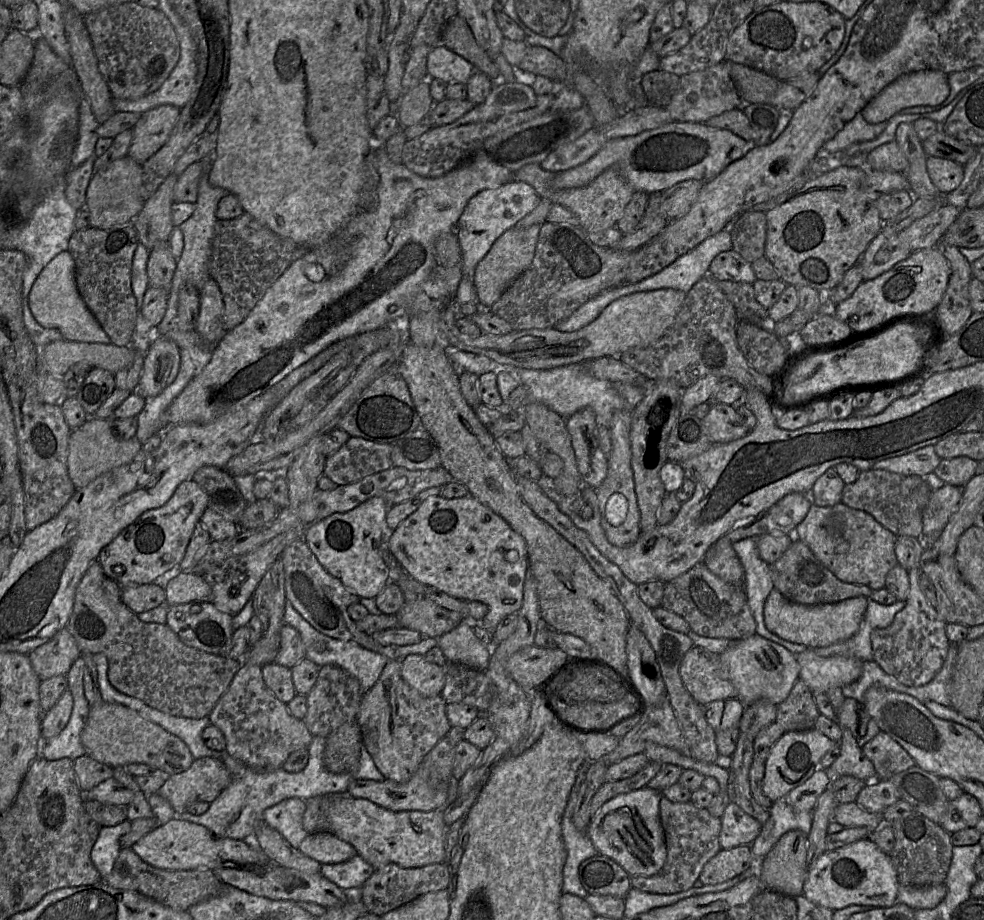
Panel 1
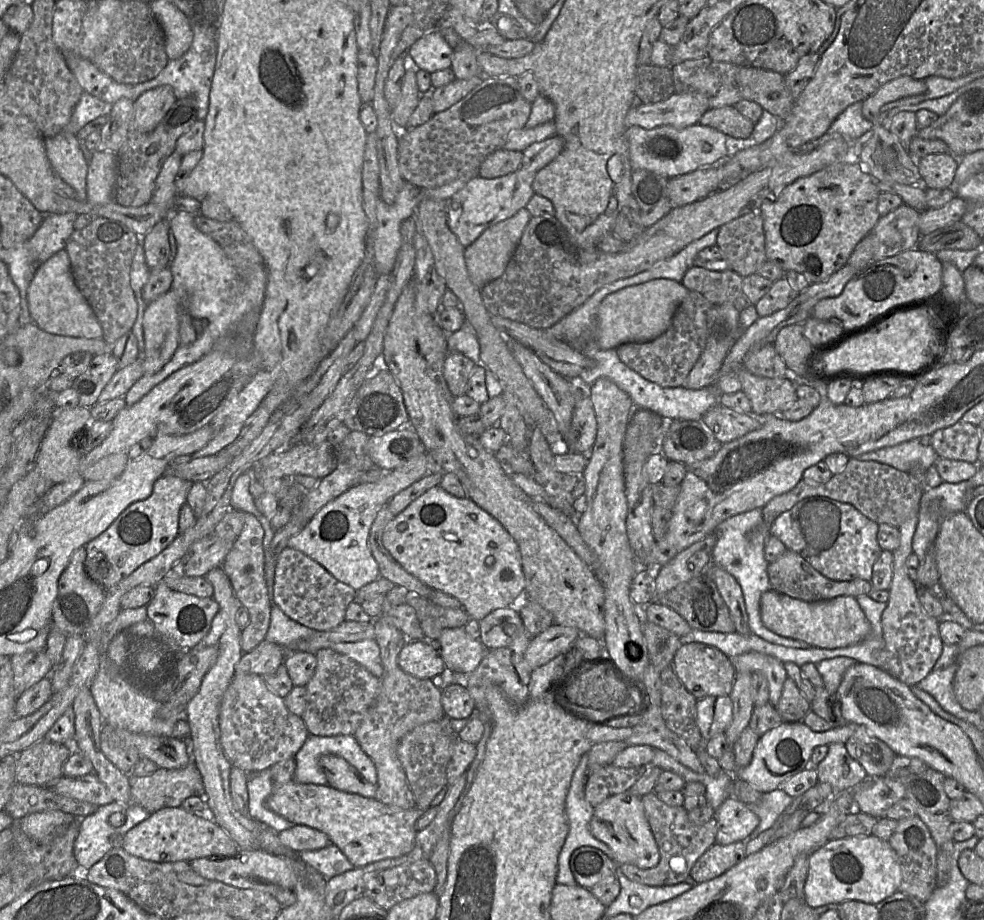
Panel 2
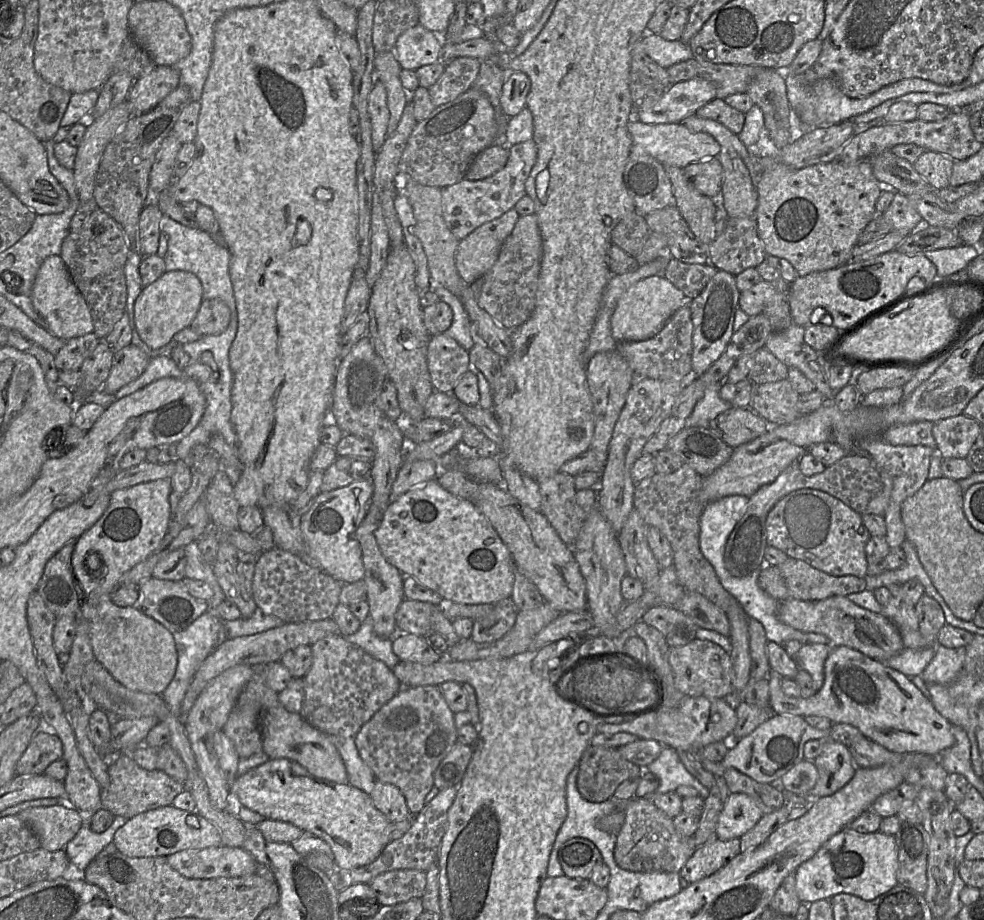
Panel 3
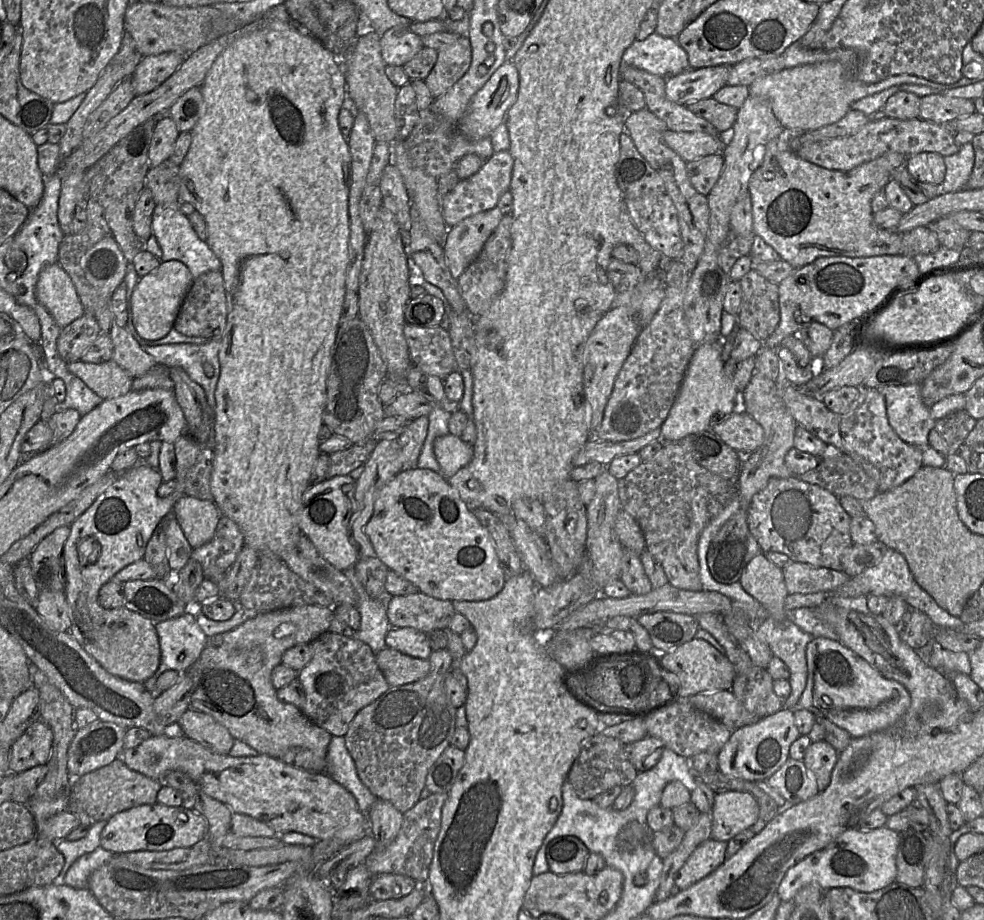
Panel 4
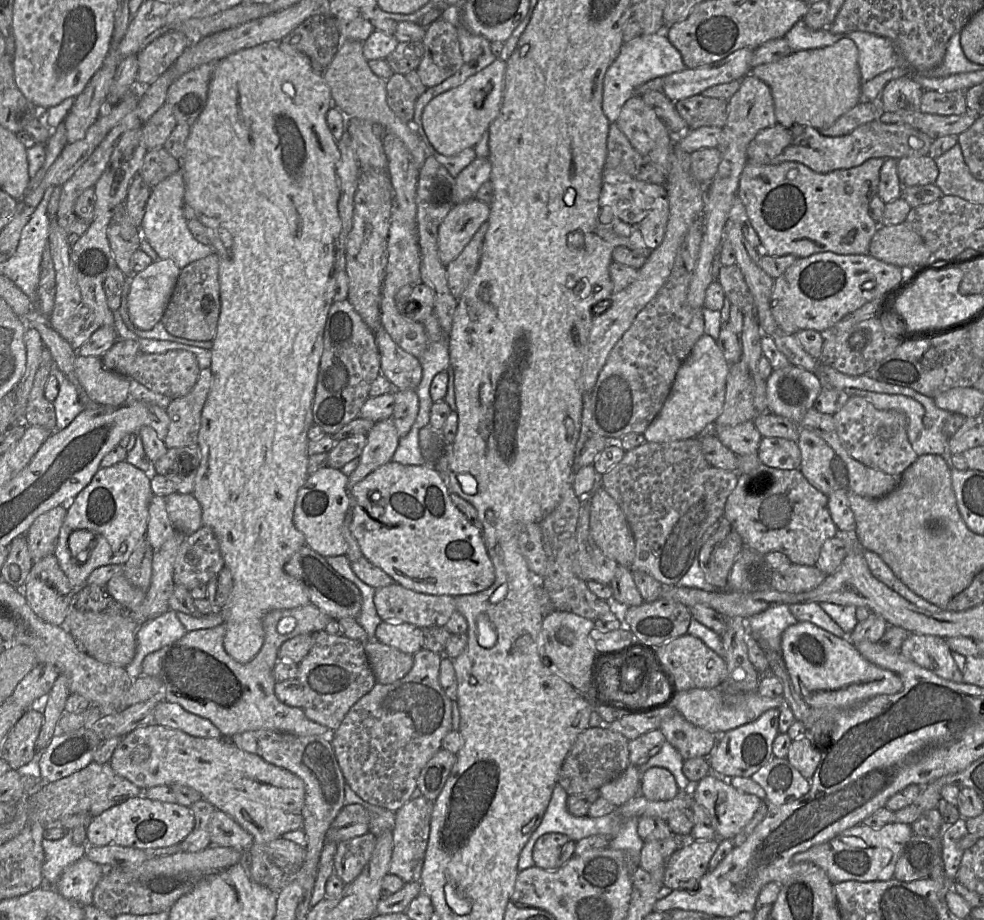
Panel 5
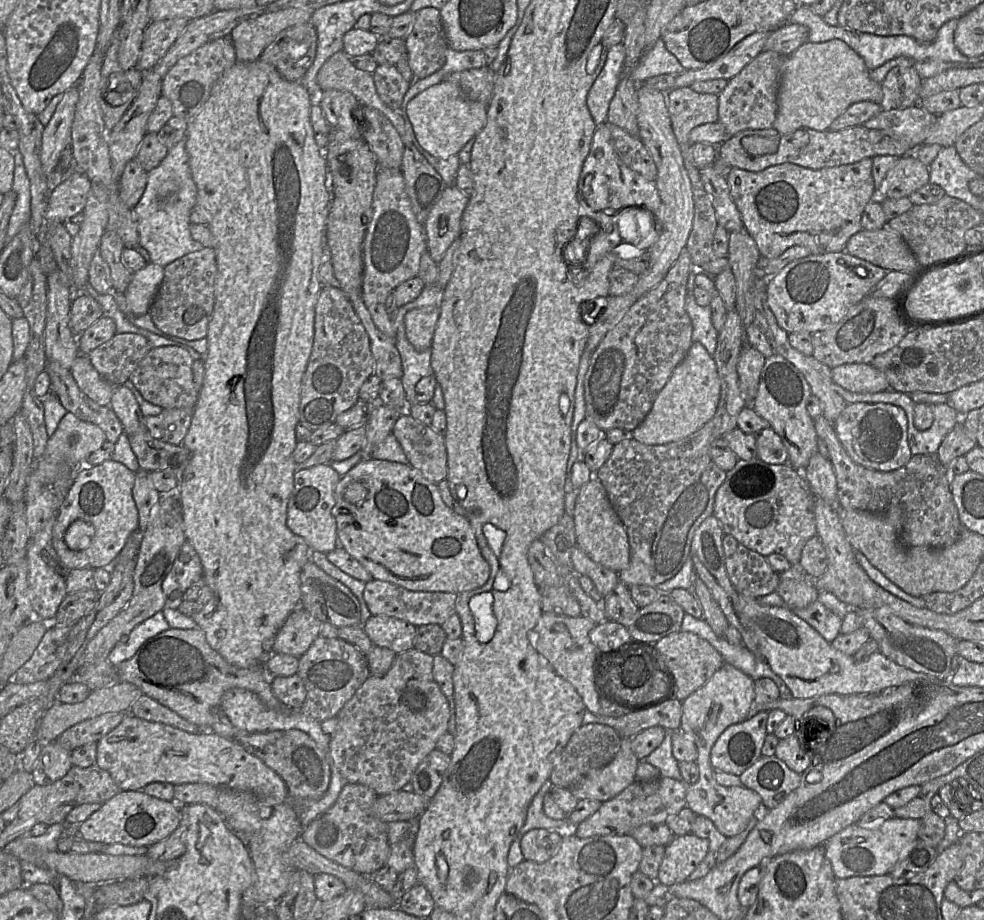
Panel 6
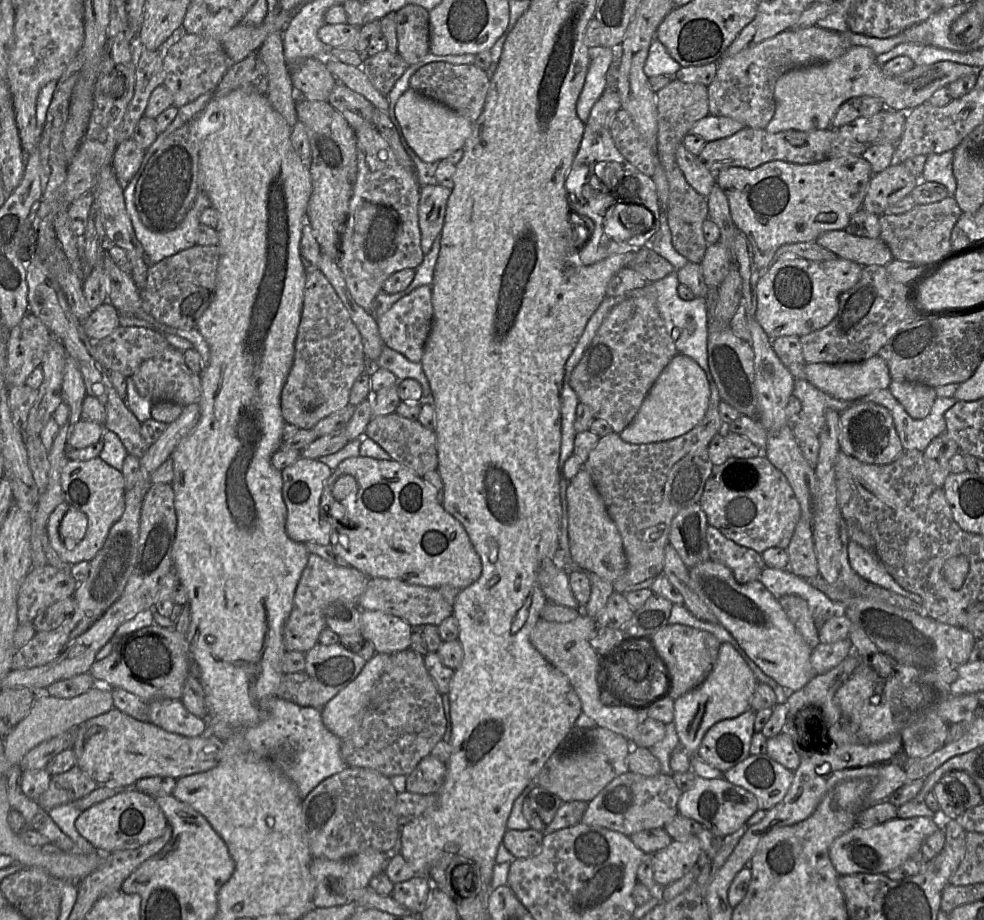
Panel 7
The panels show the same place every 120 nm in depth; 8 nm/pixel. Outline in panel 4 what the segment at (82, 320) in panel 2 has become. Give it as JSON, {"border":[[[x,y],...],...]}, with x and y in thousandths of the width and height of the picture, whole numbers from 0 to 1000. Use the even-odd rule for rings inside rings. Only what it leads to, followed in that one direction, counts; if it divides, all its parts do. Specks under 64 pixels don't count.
{"border":[[[58,285],[43,292],[36,318],[38,327],[51,340],[61,358],[86,340],[70,299]]]}

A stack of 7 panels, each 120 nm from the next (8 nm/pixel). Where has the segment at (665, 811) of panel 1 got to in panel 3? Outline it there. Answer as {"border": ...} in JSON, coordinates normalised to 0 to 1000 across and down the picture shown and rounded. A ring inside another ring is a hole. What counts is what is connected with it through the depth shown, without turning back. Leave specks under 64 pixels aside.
{"border":[[[643,867],[634,873],[635,893],[626,909],[624,936],[636,947],[690,949],[707,923],[705,909],[692,908],[680,888],[661,867]]]}

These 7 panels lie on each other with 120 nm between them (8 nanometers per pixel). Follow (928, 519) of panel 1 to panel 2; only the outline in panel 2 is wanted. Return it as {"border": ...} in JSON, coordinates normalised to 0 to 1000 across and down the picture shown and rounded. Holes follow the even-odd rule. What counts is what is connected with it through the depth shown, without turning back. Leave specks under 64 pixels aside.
{"border":[[[958,523],[954,528],[939,534],[927,587],[927,598],[934,613],[941,609],[941,600],[948,593],[956,567],[966,559],[982,555],[984,534],[984,523]]]}

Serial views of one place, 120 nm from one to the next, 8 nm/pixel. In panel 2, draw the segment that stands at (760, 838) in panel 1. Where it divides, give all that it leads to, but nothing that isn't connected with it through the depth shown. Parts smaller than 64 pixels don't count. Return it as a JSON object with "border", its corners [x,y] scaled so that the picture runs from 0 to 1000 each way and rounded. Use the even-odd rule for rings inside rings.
{"border":[[[793,857],[782,862],[776,862],[773,870],[767,875],[760,875],[772,890],[770,899],[762,911],[768,910],[775,903],[784,900],[806,873],[806,870],[807,867],[803,866]]]}

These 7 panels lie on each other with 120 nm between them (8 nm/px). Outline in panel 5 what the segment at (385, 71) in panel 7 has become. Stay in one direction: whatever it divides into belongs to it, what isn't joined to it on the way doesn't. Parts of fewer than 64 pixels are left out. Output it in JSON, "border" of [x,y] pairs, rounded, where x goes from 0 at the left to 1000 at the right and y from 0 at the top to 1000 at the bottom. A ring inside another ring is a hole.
{"border":[[[400,79],[392,87],[393,113],[410,133],[418,135],[424,104],[411,82]]]}

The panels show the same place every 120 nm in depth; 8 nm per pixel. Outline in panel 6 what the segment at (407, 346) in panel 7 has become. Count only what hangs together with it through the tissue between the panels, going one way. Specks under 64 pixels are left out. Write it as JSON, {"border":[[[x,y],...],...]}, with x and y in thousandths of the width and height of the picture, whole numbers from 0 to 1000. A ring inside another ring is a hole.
{"border":[[[441,333],[422,335],[412,340],[412,363],[424,382],[437,378],[445,346],[446,335]]]}

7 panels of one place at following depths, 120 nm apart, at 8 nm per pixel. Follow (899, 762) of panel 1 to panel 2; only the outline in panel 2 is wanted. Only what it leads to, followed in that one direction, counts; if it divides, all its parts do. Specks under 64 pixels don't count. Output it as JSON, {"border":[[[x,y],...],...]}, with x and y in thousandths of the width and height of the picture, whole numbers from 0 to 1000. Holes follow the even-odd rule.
{"border":[[[870,788],[859,812],[886,847],[900,845],[912,822],[899,807],[886,799],[877,788]]]}

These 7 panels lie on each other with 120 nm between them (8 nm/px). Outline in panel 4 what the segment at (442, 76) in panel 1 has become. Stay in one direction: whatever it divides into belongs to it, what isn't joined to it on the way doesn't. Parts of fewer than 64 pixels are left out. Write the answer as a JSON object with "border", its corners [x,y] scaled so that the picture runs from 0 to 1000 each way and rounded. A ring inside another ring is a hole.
{"border":[[[401,28],[386,39],[387,60],[393,71],[410,72],[430,51],[429,41],[415,29]]]}

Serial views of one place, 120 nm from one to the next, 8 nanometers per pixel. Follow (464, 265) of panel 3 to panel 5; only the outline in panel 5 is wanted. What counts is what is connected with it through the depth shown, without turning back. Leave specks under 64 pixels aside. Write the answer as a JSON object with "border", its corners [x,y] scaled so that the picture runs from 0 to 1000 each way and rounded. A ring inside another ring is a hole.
{"border":[[[485,216],[462,222],[445,249],[445,278],[454,289],[463,282],[498,234],[498,224]]]}

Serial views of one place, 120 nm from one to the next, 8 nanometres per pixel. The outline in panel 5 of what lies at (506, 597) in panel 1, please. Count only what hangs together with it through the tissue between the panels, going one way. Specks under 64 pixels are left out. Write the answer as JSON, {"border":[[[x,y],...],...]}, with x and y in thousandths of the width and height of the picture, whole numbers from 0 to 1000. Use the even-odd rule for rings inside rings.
{"border":[[[397,501],[392,503],[370,521],[362,525],[355,534],[356,557],[358,566],[356,577],[363,588],[369,604],[379,614],[383,615],[394,624],[399,633],[416,641],[436,647],[474,647],[482,646],[496,640],[503,632],[503,620],[496,603],[490,579],[487,574],[480,571],[473,560],[468,558],[458,543],[455,529],[448,516],[441,510],[441,507],[410,505]]]}

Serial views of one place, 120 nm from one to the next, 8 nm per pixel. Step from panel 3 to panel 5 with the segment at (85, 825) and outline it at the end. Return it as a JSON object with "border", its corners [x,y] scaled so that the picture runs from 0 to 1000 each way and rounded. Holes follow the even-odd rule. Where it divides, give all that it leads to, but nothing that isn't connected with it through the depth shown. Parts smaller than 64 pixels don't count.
{"border":[[[73,901],[59,913],[44,912],[46,935],[43,941],[44,963],[56,963],[64,948],[75,937],[87,929],[89,916],[76,917],[73,914]]]}

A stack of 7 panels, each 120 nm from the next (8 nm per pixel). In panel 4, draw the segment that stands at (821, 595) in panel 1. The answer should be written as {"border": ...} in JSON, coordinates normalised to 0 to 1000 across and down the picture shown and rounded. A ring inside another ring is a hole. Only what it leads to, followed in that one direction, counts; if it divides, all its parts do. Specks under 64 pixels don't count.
{"border":[[[802,610],[796,617],[802,646],[847,645],[864,630],[856,621]]]}

